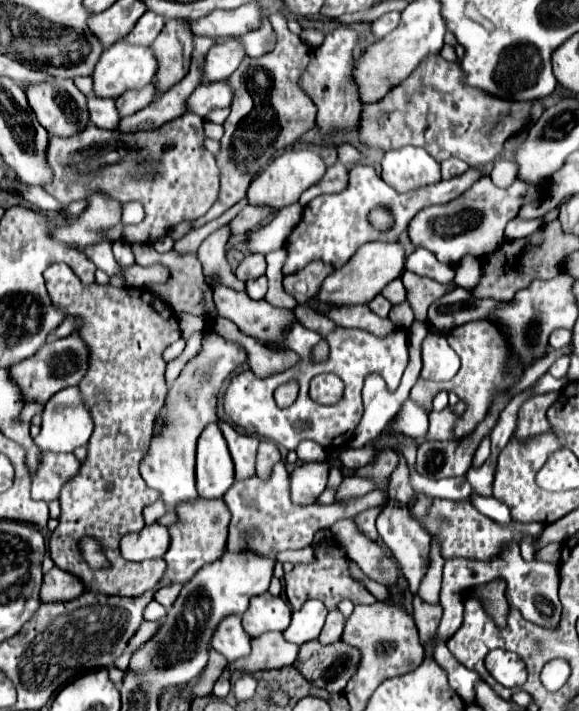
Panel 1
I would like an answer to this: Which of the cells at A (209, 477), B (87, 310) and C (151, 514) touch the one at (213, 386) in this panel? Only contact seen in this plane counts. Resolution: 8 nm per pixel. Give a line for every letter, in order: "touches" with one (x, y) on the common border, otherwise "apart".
A: touches (195, 457)
B: touches (142, 476)
C: touches (164, 504)

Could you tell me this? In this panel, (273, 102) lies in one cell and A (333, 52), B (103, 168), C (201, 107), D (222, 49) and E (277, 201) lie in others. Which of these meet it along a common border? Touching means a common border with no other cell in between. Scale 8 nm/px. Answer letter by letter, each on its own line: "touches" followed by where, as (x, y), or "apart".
A: touches (306, 91)
B: touches (218, 193)
C: touches (234, 91)
D: touches (238, 67)
E: touches (267, 166)

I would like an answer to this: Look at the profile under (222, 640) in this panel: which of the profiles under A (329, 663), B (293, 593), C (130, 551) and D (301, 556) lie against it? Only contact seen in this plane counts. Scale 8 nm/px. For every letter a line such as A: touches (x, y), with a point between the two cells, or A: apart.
A: apart
B: apart
C: apart
D: apart

